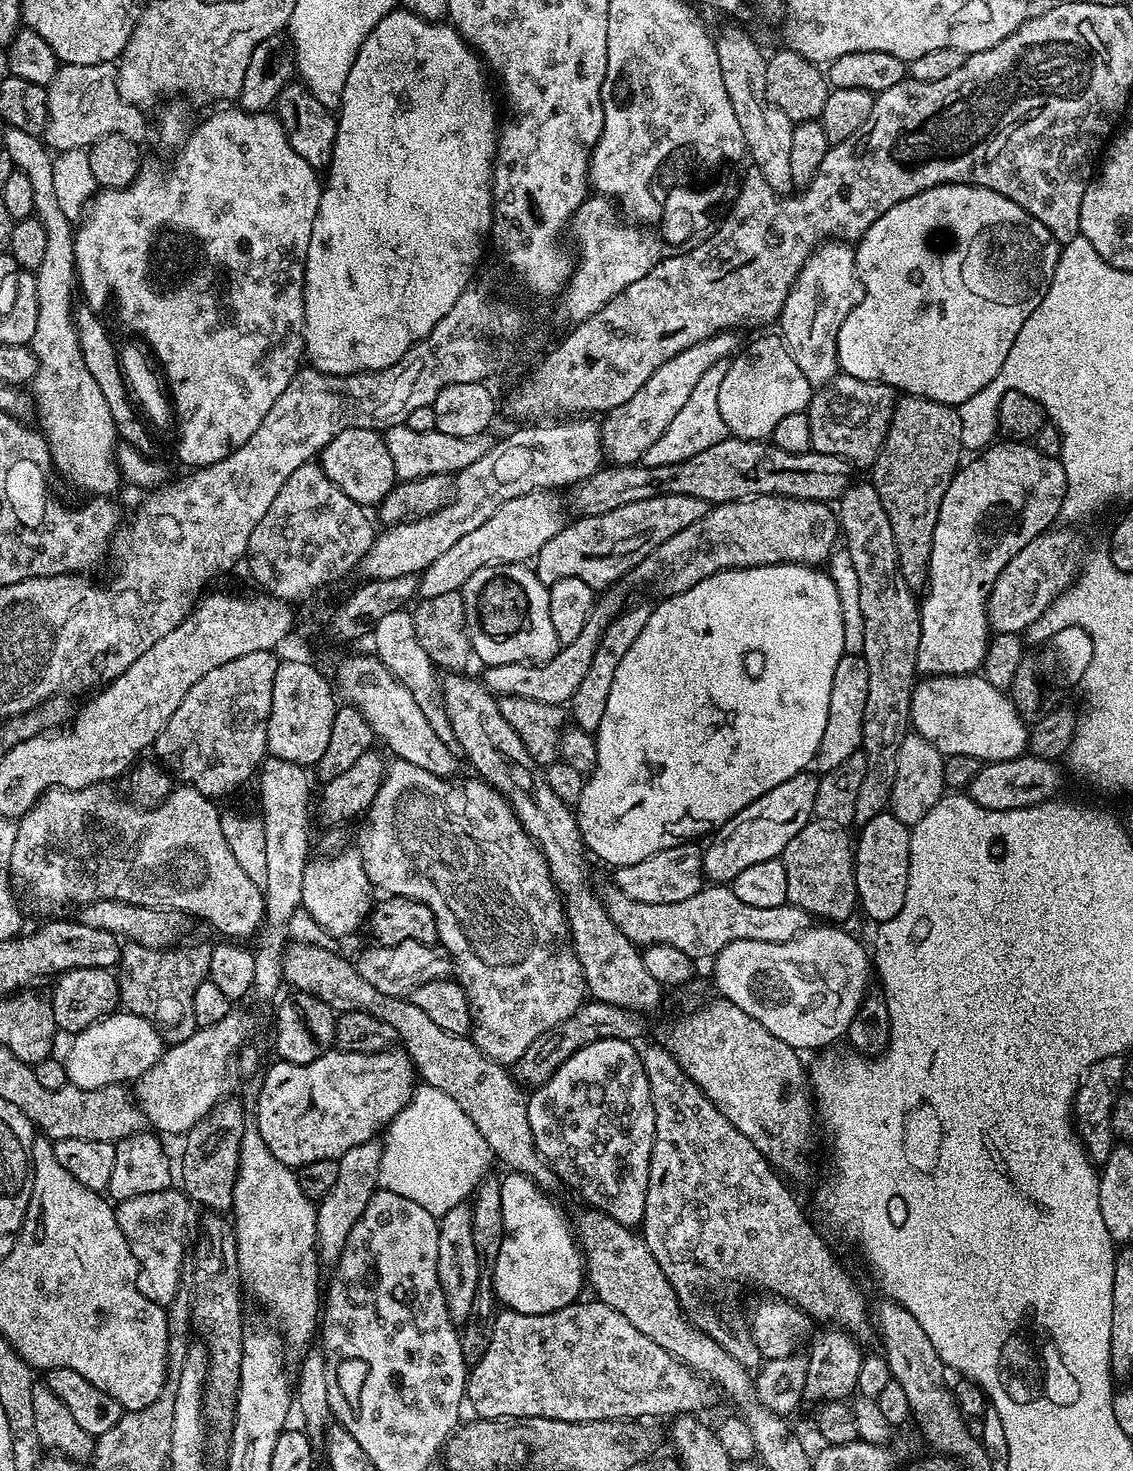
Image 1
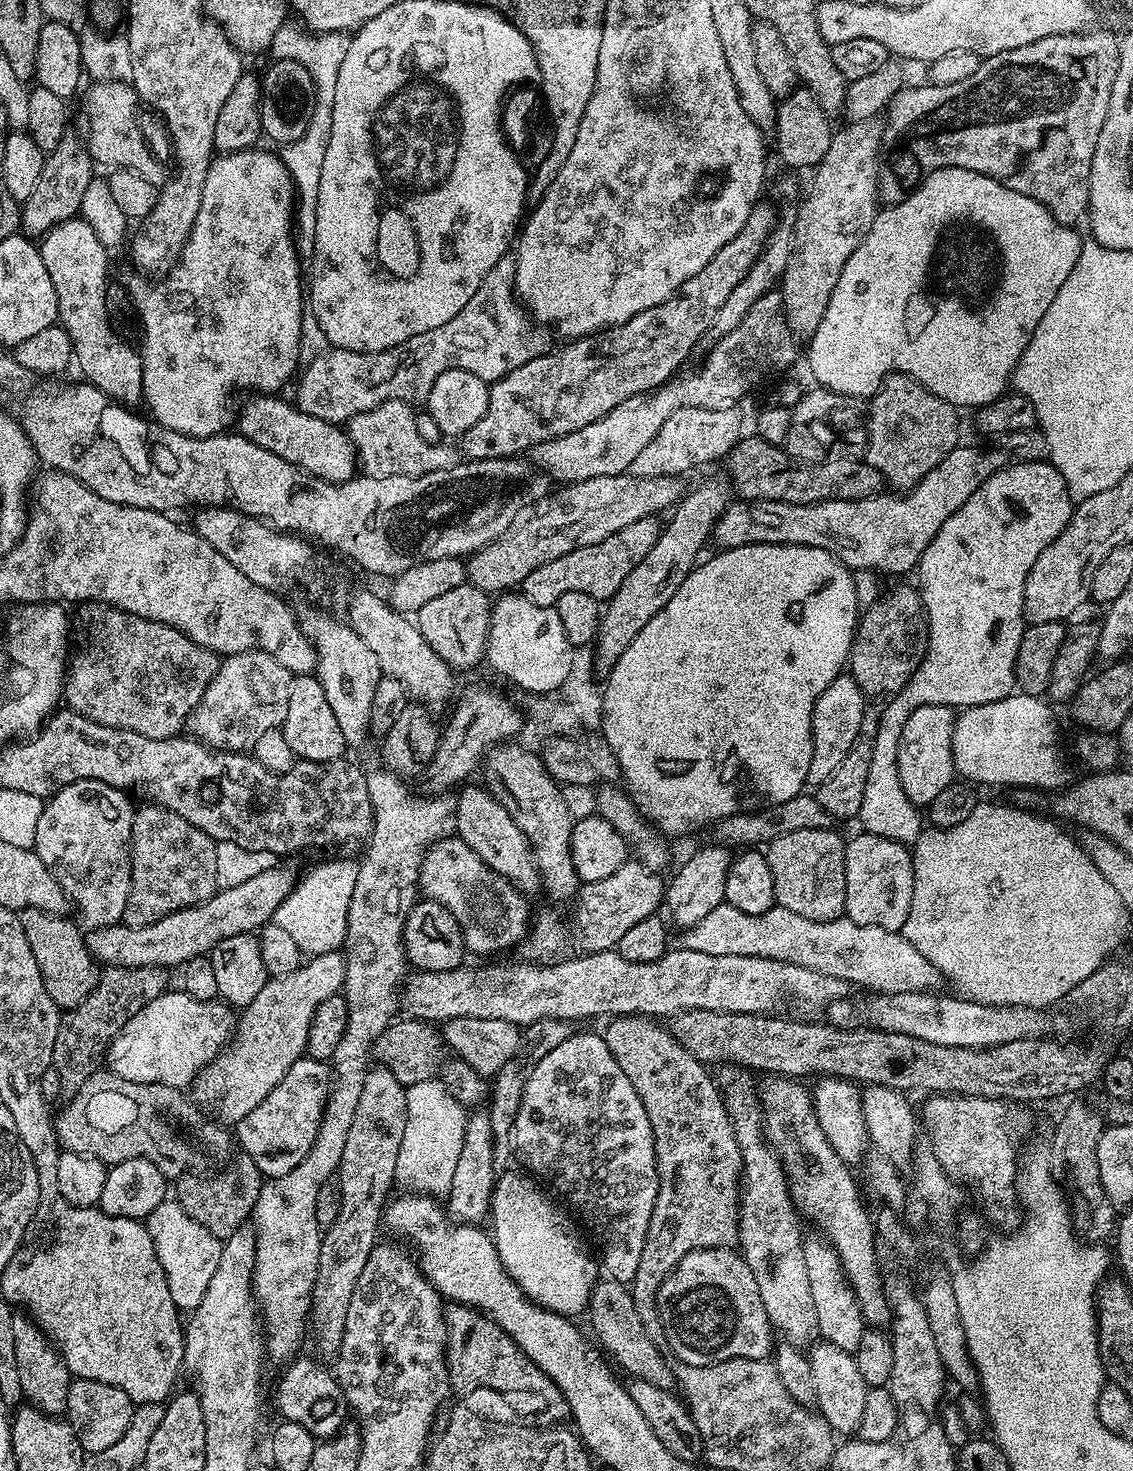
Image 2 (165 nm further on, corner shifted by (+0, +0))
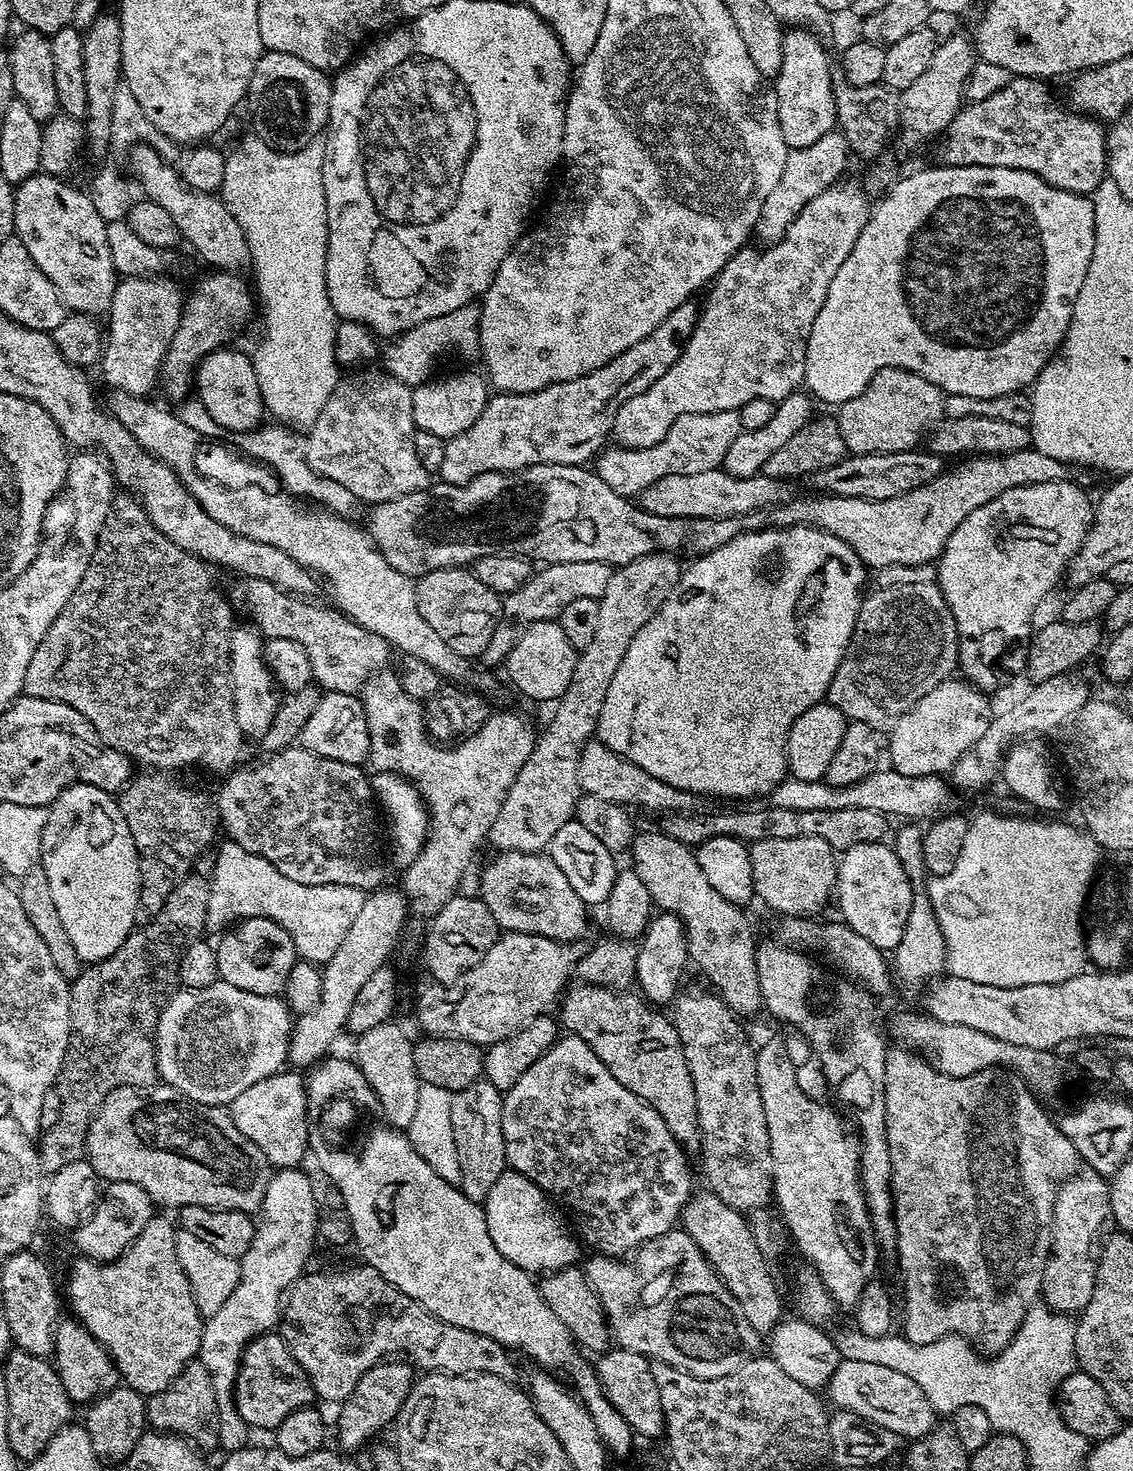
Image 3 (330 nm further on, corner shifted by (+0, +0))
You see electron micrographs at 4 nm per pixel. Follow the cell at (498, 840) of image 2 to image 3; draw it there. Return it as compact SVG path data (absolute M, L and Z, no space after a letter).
M504 850L496 854L480 876L478 896L504 932L525 932L576 942L588 924L589 909L578 898L574 886L566 882L566 874L544 852Z

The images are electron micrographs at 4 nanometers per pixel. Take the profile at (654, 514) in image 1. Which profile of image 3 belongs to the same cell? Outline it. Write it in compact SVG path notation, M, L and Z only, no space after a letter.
M562 562L537 567L525 584L518 586L518 590L514 590L509 596L503 597L500 621L486 650L478 657L479 663L484 663L483 667L488 670L496 670L499 664L501 667L525 628L543 620L559 621L562 610L566 610L566 605L577 598L599 600L612 573L613 569L602 562Z

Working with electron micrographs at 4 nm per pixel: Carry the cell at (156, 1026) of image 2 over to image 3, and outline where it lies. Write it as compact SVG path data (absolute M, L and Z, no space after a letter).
M216 980L205 988L190 988L178 990L170 998L170 1002L162 1010L158 1030L156 1031L156 1070L159 1079L169 1088L176 1088L195 1104L214 1104L217 1106L231 1105L242 1090L254 1086L254 1082L262 1082L262 1078L270 1078L275 1072L281 1071L289 1063L288 1043L292 1041L294 1016L287 1003L279 995L263 996L262 994L250 994L250 990L238 990L238 986L230 986L225 980Z

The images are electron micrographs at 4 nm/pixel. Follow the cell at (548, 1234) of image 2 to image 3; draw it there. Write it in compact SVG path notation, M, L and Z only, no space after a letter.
M506 1170L498 1182L490 1186L490 1194L482 1201L482 1207L490 1238L494 1238L494 1246L498 1246L498 1250L502 1250L502 1254L510 1258L514 1266L530 1274L547 1274L561 1268L571 1268L577 1263L581 1245L573 1233L573 1237L568 1233L564 1225L565 1213L547 1192L530 1182L530 1178Z

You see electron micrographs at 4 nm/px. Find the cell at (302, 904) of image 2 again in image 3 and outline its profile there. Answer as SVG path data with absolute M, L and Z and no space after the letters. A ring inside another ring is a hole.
M224 842L216 854L216 865L212 868L212 874L210 873L210 906L206 910L206 922L208 928L216 931L216 934L223 933L225 929L239 921L263 916L276 920L283 928L288 928L290 922L284 915L300 916L303 912L309 912L316 920L316 936L303 934L301 929L294 926L288 928L288 933L292 941L300 940L302 946L308 946L308 948L296 948L297 955L309 963L317 963L319 948L333 950L340 945L346 924L350 922L350 918L353 918L352 914L358 912L366 895L361 888L333 884L328 884L328 892L330 892L330 900L334 902L328 904L328 910L324 908L320 910L320 886L290 882L286 875L282 875L274 865L266 862L266 858L250 854L237 844ZM284 891L296 892L300 896L280 904L280 892ZM346 892L350 896L348 902L344 900L336 902L338 894L346 894Z

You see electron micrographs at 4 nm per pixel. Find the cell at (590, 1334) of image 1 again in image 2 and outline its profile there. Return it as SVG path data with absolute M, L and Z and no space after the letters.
M449 1303L444 1310L444 1324L448 1327L448 1343L446 1355L448 1358L448 1383L453 1393L465 1388L472 1392L475 1388L489 1388L492 1392L505 1392L508 1396L521 1396L524 1399L525 1421L536 1426L556 1426L569 1419L568 1403L558 1390L558 1386L540 1369L536 1361L528 1357L528 1353L512 1341L505 1332L495 1323L481 1314L477 1309L466 1304Z

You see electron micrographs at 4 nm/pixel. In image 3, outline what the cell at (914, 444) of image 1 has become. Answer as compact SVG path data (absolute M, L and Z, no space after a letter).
M883 368L870 378L858 398L839 405L836 425L842 430L849 453L865 456L875 452L910 452L925 439L926 433L944 416L945 393L926 382L917 372L901 368Z

